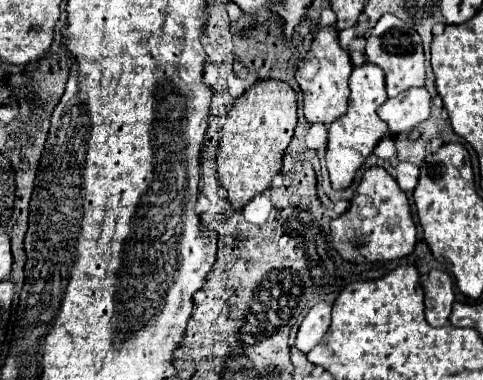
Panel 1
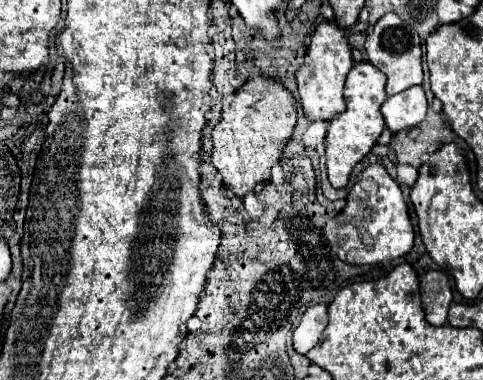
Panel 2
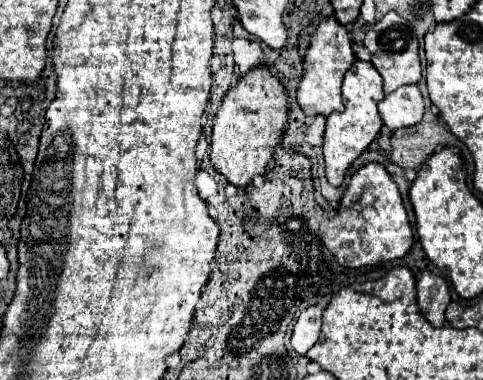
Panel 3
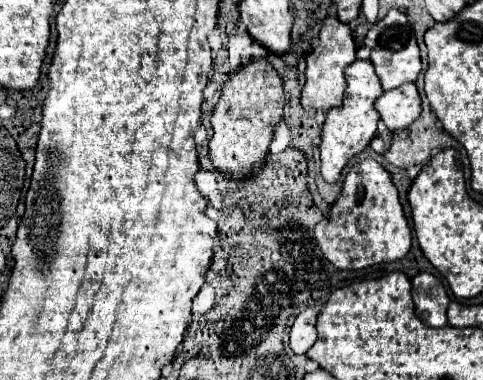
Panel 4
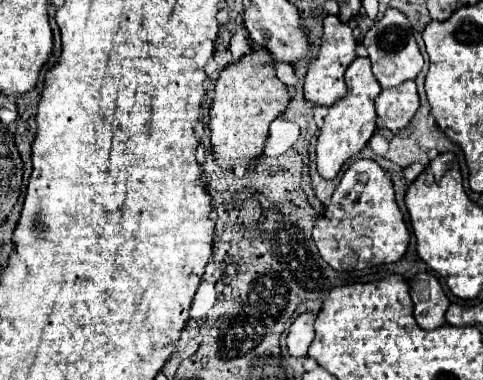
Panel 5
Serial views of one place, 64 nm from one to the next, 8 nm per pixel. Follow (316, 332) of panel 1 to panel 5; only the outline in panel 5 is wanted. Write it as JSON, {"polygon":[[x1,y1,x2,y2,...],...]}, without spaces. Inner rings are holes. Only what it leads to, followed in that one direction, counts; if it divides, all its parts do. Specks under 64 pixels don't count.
{"polygon":[[304,312,292,322,288,338,286,338,286,346,288,346,290,356,304,356,306,354,308,346,314,340,312,324,314,324,314,314,312,312]]}

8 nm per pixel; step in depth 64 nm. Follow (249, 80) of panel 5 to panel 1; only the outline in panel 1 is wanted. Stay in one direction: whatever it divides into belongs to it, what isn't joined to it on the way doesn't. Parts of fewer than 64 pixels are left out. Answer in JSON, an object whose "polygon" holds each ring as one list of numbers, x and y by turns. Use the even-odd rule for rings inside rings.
{"polygon":[[258,80,238,96,220,128,216,166,220,186,228,190,234,208,272,186,272,176,282,168,282,154,290,144,296,126,296,92,276,80]]}

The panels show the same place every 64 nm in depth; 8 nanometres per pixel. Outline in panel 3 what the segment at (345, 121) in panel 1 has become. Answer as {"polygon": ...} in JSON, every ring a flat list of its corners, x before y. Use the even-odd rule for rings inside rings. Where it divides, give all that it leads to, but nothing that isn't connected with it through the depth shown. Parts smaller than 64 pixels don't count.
{"polygon":[[356,60,346,76,344,76,344,86,342,86,342,100,344,100,344,110,342,112,332,112,326,118,326,132,324,132,324,162,326,162,326,180,332,186,340,186,344,180,344,174,348,166,370,146,372,140,378,138,378,132,382,128,382,120,378,114,376,104,384,98,382,90,382,76,372,68,370,62]]}

